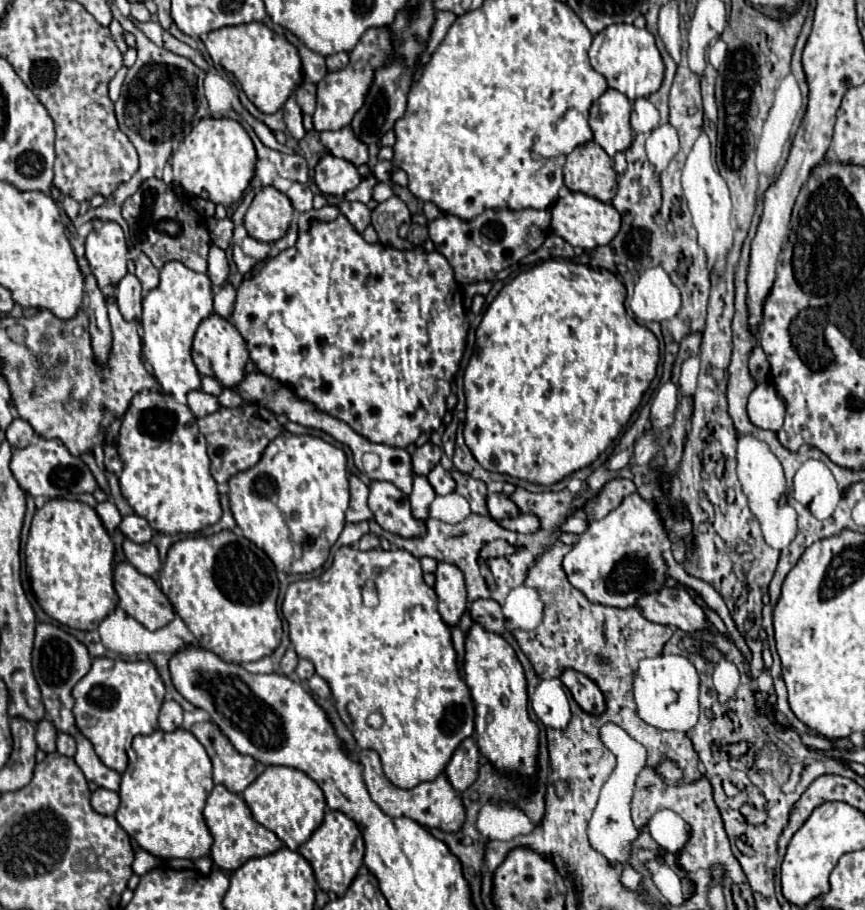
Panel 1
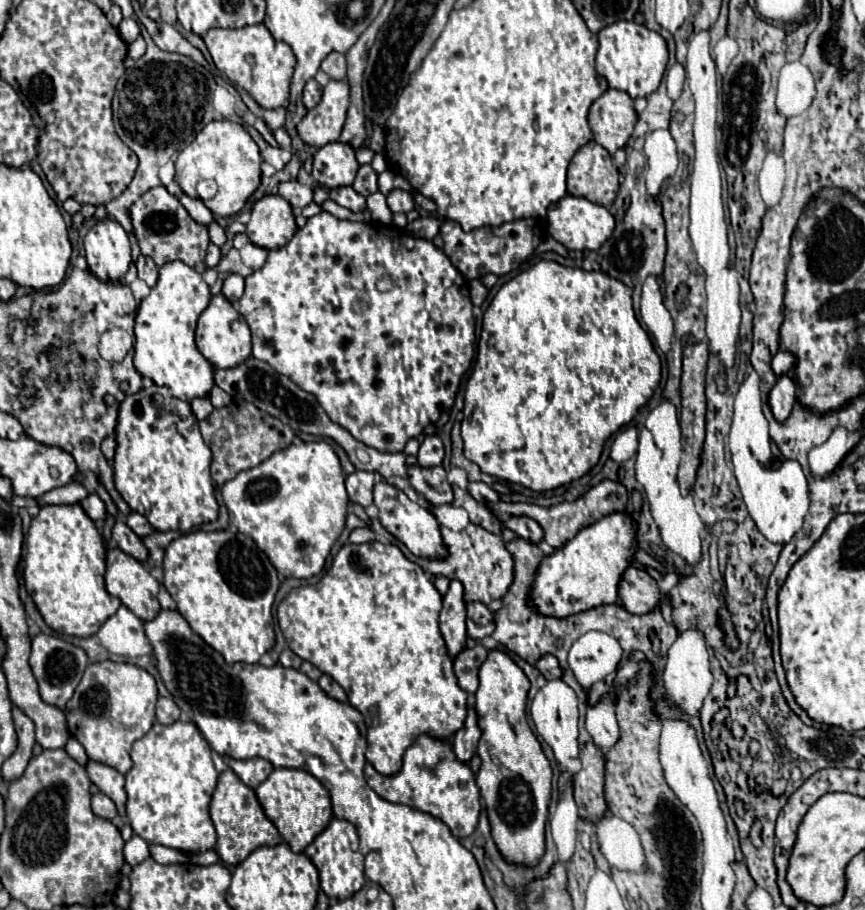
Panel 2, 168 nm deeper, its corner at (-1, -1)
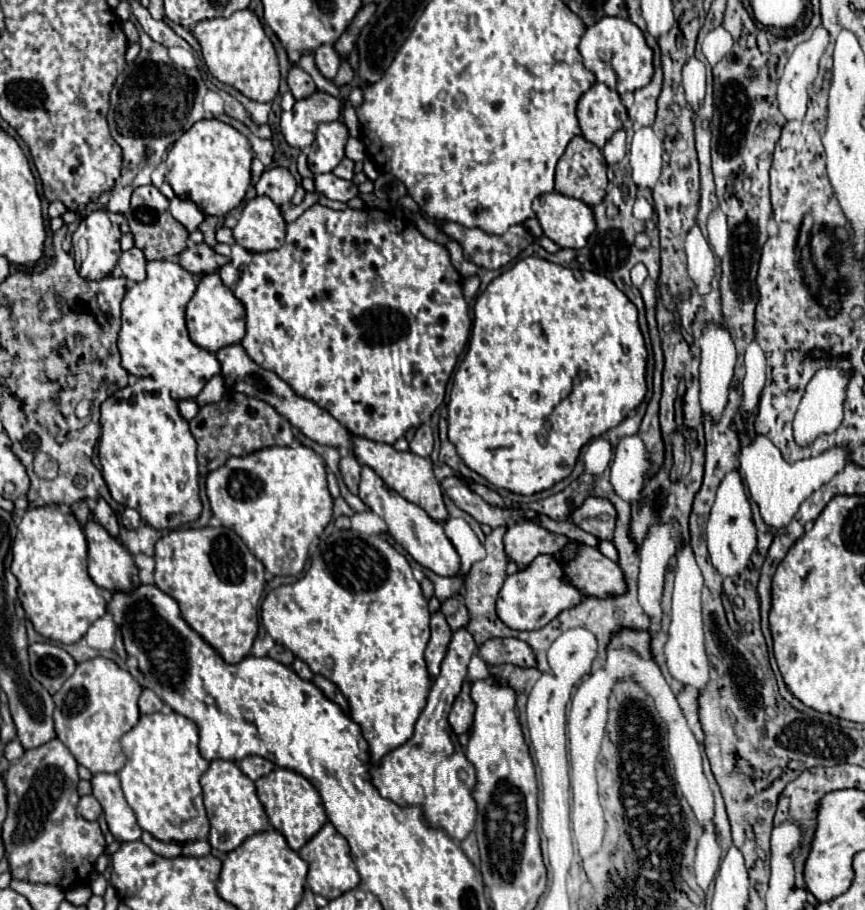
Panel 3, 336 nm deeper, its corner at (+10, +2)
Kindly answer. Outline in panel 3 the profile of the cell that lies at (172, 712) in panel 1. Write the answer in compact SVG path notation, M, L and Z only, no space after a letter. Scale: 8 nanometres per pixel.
M143 689L141 697L139 697L139 711L145 715L145 713L157 713L161 711L163 707L163 701L151 691L151 689Z

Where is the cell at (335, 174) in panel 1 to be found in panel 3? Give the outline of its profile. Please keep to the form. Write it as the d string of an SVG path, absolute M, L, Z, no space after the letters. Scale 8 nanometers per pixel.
M341 121L323 123L317 129L315 143L305 151L309 169L315 175L331 173L341 163L341 159L345 157L343 149L345 149L347 139L349 139L347 127Z

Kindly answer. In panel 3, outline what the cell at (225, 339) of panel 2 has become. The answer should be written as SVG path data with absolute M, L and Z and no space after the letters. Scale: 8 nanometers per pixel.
M217 273L203 275L203 279L197 285L195 295L191 297L187 305L187 329L189 337L195 345L207 349L209 353L217 353L221 347L229 347L233 343L239 343L245 335L245 309L235 299L231 289L227 289Z

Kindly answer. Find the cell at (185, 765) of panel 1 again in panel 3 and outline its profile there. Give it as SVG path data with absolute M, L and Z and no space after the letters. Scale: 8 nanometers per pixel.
M173 711L141 715L139 723L121 737L121 749L127 757L127 763L117 773L117 777L121 781L125 799L127 799L129 807L133 809L141 831L151 833L159 841L165 841L165 843L173 841L173 843L183 845L189 841L207 839L207 835L209 835L209 821L207 821L207 813L203 807L203 795L201 795L201 785L199 785L201 775L209 767L209 761L201 757L201 753L197 749L197 741L199 741L197 725L193 721L189 721L187 717L173 713Z

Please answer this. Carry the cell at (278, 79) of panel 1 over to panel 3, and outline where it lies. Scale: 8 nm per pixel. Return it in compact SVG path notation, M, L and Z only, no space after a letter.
M243 9L243 11L237 11L233 13L231 17L227 19L207 19L207 21L199 21L193 29L193 35L195 39L199 41L201 45L201 51L203 51L203 59L209 67L209 71L213 73L213 77L217 77L221 83L225 85L231 85L235 87L237 91L241 91L245 97L249 99L257 99L259 103L267 103L267 101L273 101L277 91L279 91L279 63L277 63L277 53L275 53L275 47L271 43L271 39L265 35L263 31L263 25L261 21L249 11L249 9Z

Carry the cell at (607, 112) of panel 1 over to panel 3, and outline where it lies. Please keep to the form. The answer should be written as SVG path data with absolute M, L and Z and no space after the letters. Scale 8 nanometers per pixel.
M595 83L579 99L577 119L583 137L603 149L603 145L613 137L613 133L623 127L623 121L627 119L627 109L621 103L617 91L609 89L603 83Z

